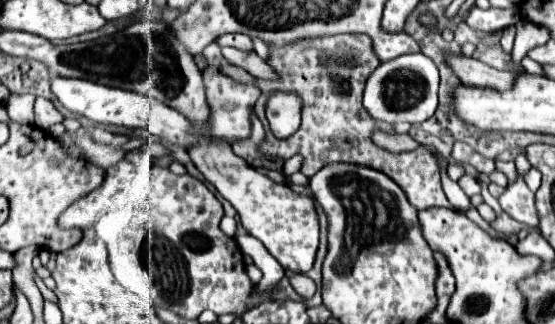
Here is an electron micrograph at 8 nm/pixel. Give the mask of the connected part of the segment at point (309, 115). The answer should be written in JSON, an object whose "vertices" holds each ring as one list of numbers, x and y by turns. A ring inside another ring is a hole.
{"vertices":[[356,35,358,53,362,53,356,59,364,59,362,63,368,63,368,65,364,65,364,69,348,69,346,65,342,65,344,59,336,55,336,43,342,43,342,41,348,43,348,37,346,39,334,37,334,39,326,39,326,41,324,39,300,41,294,45,270,49,270,61,268,63,278,71,280,81,264,81,264,79,256,81,262,95,260,95,254,111,266,127,266,141,260,149,264,153,270,153,270,155,282,157,282,159,290,159,292,155,300,153,304,157,302,173,306,177,312,177,326,163,334,163,334,161,366,165,366,167,372,167,372,169,386,173,392,181,396,181,402,187,402,191,406,193,410,205,414,205,418,211,430,209,430,207,448,207,448,209,454,209,454,211,466,215,464,209,454,207,444,195,442,181,440,181,440,163,436,159,434,149,429,146,425,146,424,149,424,145,419,145,415,151,394,155,394,153,380,149,372,143,370,131,374,127,382,127,382,129,390,131,388,125,368,117,368,113,362,107,362,91,364,91,366,79,380,65,380,61,378,61,376,53,372,51,370,37],[328,43,334,43,334,47,328,47],[274,91,298,93,298,97,302,99,302,123,300,123,298,131,288,139,274,137,270,133,270,127,268,127,268,121,264,115,268,95,272,95]]}

